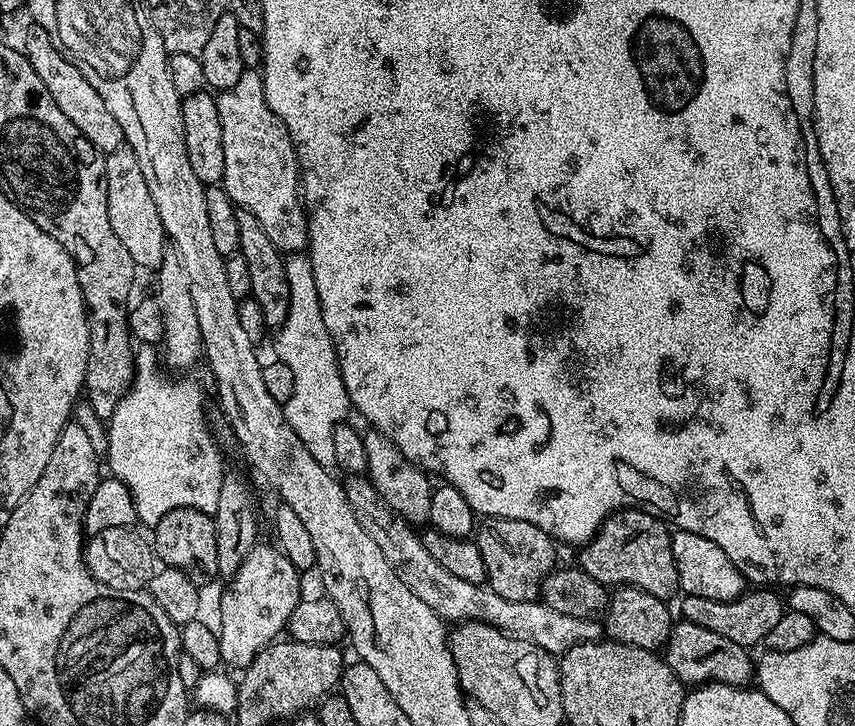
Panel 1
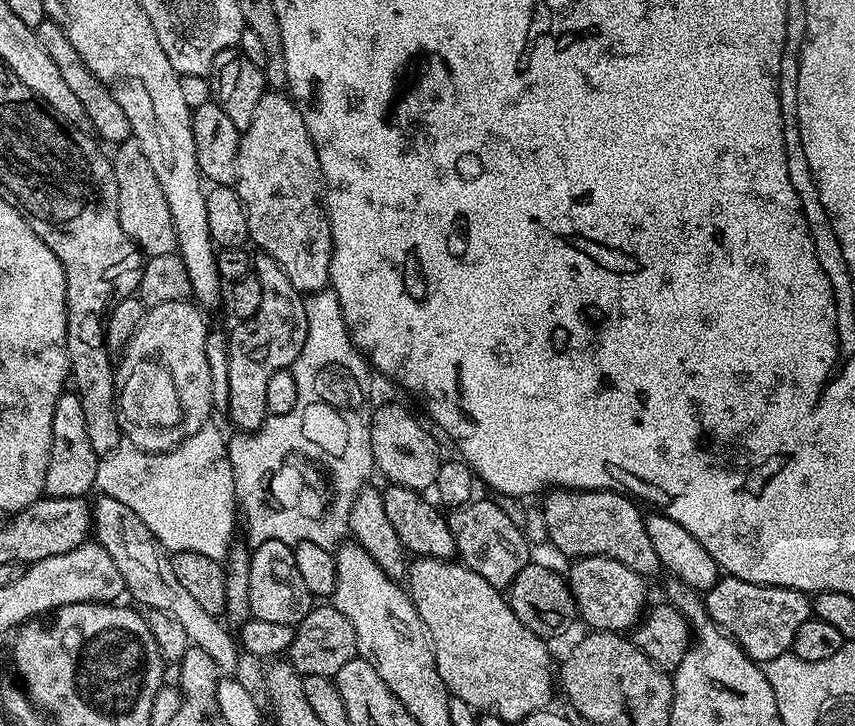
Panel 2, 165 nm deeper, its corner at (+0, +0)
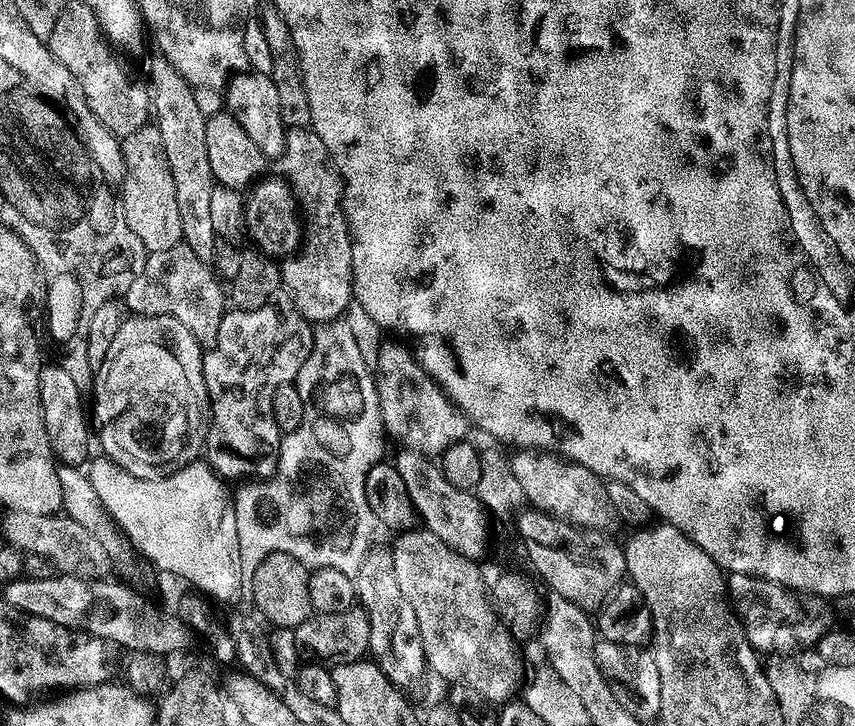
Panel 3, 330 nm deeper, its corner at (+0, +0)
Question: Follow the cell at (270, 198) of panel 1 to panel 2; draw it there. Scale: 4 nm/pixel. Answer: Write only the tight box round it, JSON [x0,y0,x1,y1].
[234,91,332,294]

